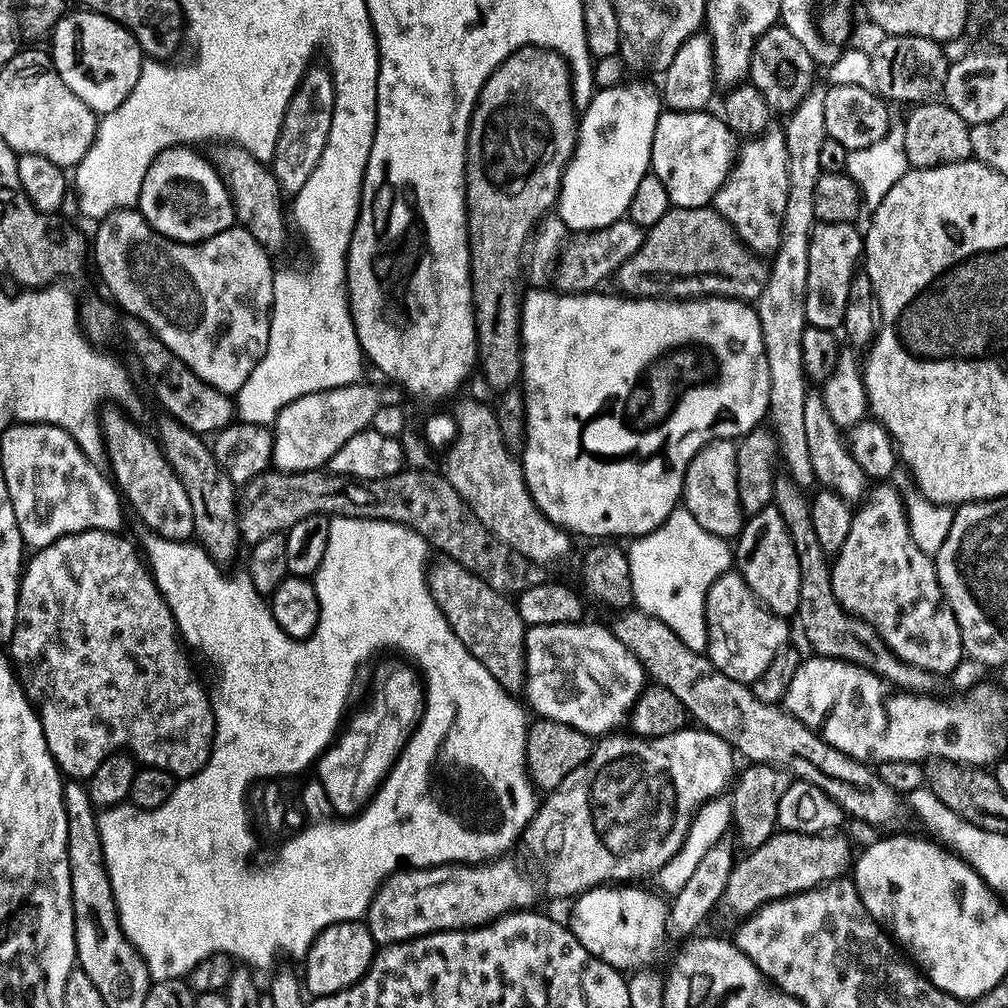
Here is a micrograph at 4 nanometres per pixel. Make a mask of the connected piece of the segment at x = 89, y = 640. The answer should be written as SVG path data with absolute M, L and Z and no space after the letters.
M97 528L90 529L89 532L75 532L69 536L63 536L58 538L50 546L39 549L35 553L36 556L27 561L26 567L23 569L22 575L20 577L20 597L16 603L16 625L14 626L14 634L12 635L10 641L10 663L15 671L16 678L20 682L21 688L24 689L24 693L28 695L28 700L32 704L32 707L36 709L36 714L40 718L40 725L42 726L42 734L46 738L46 746L50 750L50 754L54 758L57 768L60 769L61 773L65 777L72 780L87 780L94 774L94 770L98 770L98 766L103 762L107 756L113 755L117 750L127 750L141 765L147 766L149 768L167 768L169 772L172 773L176 779L181 780L186 777L193 776L198 770L202 770L202 766L206 766L206 762L210 758L212 753L212 739L216 733L216 719L212 713L212 702L207 695L205 696L188 696L185 700L180 700L176 704L176 709L168 716L168 692L196 692L200 688L198 681L192 677L192 668L188 665L189 653L186 651L185 645L182 643L181 637L178 635L178 629L176 627L176 620L172 616L172 611L170 606L162 598L162 594L158 590L156 585L156 579L152 577L152 573L145 561L142 559L141 553L138 551L137 545L132 544L128 540L123 540L123 535L114 532L103 532Z

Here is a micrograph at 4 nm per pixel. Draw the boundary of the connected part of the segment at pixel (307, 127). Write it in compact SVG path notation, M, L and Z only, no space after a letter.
M309 67L304 79L298 82L290 102L286 106L280 128L276 132L276 142L271 145L272 160L270 167L278 182L281 193L295 194L306 186L310 174L314 174L314 166L318 166L318 158L322 158L322 150L326 150L326 142L330 134L330 122L334 118L334 81L327 67Z

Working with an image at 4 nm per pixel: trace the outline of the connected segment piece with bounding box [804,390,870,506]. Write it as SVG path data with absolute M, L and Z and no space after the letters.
M809 391L804 408L804 429L806 430L806 447L810 450L810 466L816 475L815 483L821 489L838 494L849 504L856 506L863 501L870 481L864 468L854 462L854 454L850 454L845 433L830 418L830 410L826 410L826 402L819 391Z

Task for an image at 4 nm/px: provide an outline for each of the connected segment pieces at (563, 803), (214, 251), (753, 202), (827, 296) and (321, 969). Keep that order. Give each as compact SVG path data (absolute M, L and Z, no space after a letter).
M689 726L669 736L659 736L658 738L650 738L649 740L644 736L635 734L627 734L628 736L620 735L605 735L593 747L588 760L582 762L577 769L571 770L570 774L566 774L560 785L557 788L551 789L545 795L548 796L545 800L543 797L542 803L537 807L536 817L530 821L522 833L522 844L525 844L528 848L532 848L537 862L544 867L544 876L548 879L548 892L552 896L569 896L569 898L575 898L590 888L604 886L609 882L636 882L639 881L636 880L639 876L649 875L648 877L651 877L653 874L659 872L662 866L666 866L666 862L670 862L670 858L674 858L674 854L678 854L678 850L684 845L684 839L690 830L692 819L696 816L697 810L707 800L717 799L723 793L720 791L724 787L725 791L733 783L734 773L738 768L734 749L722 738L718 738L718 734L707 732L705 728Z
M123 208L117 212L111 212L103 220L95 225L96 241L93 239L90 244L90 252L96 256L96 268L100 271L100 276L104 279L104 284L108 287L107 295L129 316L134 316L142 321L148 329L153 332L159 340L173 352L198 378L202 378L210 386L214 386L223 392L234 394L250 378L254 366L262 358L262 354L268 345L270 338L270 322L272 321L272 299L274 298L274 267L269 249L262 247L256 239L245 228L233 226L227 228L225 232L219 232L218 235L212 236L208 240L202 240L199 244L181 244L178 240L171 240L162 234L158 234L146 222L144 215L136 208Z
M776 126L753 136L738 148L738 159L728 181L716 192L711 207L740 235L740 240L753 252L768 258L780 245L782 218L788 193L788 155L786 138Z
M817 223L810 238L810 274L806 274L806 321L813 328L839 329L844 323L846 298L850 298L850 282L856 277L864 255L861 229L851 224Z
M347 920L338 922L334 926L326 926L314 938L310 950L302 957L304 972L302 971L302 983L309 997L329 996L357 984L366 974L368 967L372 965L378 946L370 934L367 923L360 920Z

